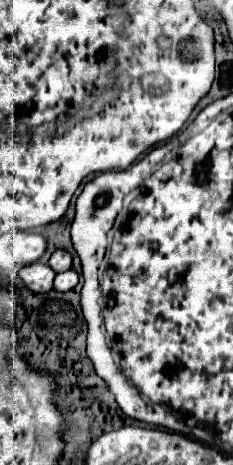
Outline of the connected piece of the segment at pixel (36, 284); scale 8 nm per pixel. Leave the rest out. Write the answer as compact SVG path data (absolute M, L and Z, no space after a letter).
M35 262L35 264L29 264L29 266L21 268L19 276L29 290L33 290L35 294L43 294L43 292L49 292L53 288L55 272L51 270L49 264Z

